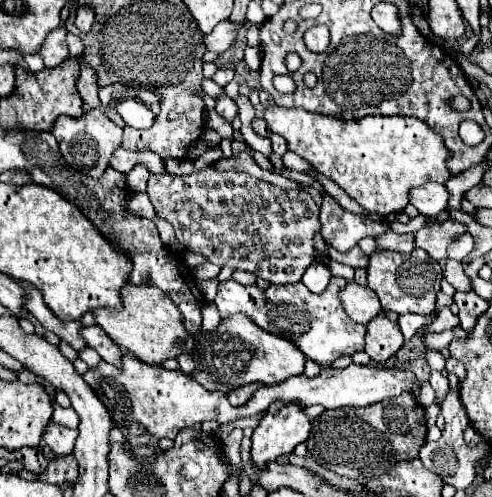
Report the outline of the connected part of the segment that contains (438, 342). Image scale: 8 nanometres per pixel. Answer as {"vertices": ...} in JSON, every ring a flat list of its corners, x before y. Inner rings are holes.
{"vertices":[[454,327,450,331,442,331,442,333,426,333,424,337,424,343,428,349,434,349,434,351,442,351,446,349,454,339,466,339,468,333,462,331,460,327]]}

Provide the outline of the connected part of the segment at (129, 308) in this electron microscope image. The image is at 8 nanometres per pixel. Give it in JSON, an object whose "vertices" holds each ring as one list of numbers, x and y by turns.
{"vertices":[[126,283,120,289,122,309,92,309,96,325,118,343,126,353,148,365,160,365,164,359,174,359,180,353,192,353,196,339,186,333,178,307,154,285,132,285]]}

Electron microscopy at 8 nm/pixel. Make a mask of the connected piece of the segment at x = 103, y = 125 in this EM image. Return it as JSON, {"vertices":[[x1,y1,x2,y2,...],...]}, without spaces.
{"vertices":[[90,109,80,119,72,119,72,117,64,117,64,115,58,117,52,127,52,135,56,137,60,153,66,159,66,163,76,173,82,173,88,177,100,177,108,167,110,155,122,143,122,129,118,125,114,125,100,109]]}

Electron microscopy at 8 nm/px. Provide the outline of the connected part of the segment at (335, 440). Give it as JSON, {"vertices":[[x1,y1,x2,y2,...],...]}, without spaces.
{"vertices":[[402,393,394,399,386,399,368,407,324,411,320,417,312,419,312,431,306,445,308,453,330,471,356,481,368,481,376,475,384,475,402,459,418,457,424,441,424,407,418,405,410,393]]}

